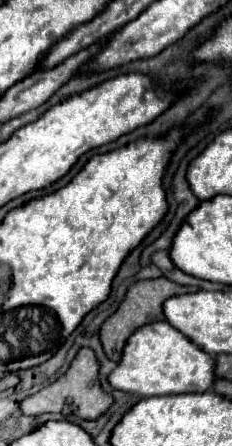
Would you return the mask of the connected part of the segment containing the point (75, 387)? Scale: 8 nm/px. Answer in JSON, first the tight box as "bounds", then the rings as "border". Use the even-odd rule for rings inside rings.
{"bounds":[20,347,114,419],"border":[[[82,347],[64,377],[60,377],[58,381],[54,381],[48,387],[44,387],[42,391],[26,397],[20,403],[22,413],[26,413],[26,415],[42,415],[42,413],[70,415],[70,413],[74,413],[74,415],[78,415],[82,419],[98,419],[104,411],[108,411],[108,407],[114,401],[110,395],[106,395],[102,391],[98,371],[100,371],[100,365],[98,365],[98,359],[96,359],[94,351],[90,347]]]}

